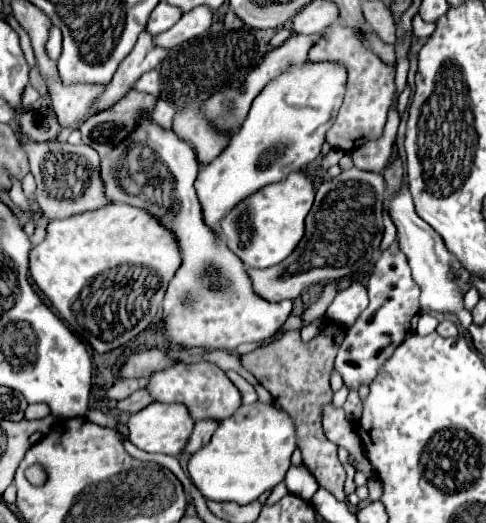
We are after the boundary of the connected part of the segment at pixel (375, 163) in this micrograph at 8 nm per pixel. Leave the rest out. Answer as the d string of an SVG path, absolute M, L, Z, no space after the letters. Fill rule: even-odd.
M392 110L386 122L386 136L382 136L380 140L364 142L362 146L350 152L354 166L360 170L368 170L368 172L382 172L392 154L392 144L396 140L398 124L400 124L400 116L396 110Z

